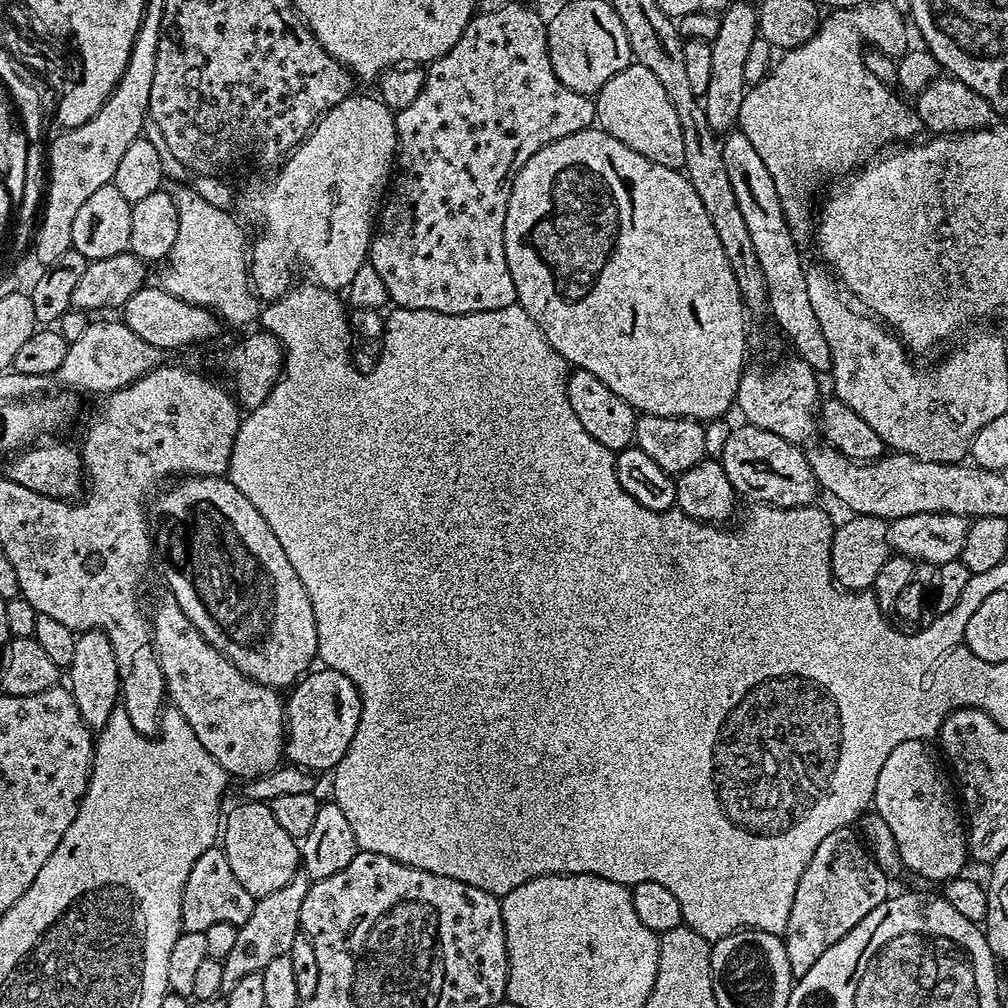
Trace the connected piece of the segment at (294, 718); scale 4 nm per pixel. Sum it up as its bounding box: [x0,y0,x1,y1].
[284,667,362,774]

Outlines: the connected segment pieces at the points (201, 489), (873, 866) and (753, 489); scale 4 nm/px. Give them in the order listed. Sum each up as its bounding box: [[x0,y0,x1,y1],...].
[[154,476,318,690],[782,827,890,978],[721,423,818,508]]

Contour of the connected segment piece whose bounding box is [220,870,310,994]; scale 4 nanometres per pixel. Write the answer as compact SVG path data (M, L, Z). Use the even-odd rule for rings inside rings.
M297 870L294 878L290 878L290 882L282 886L282 890L274 890L274 894L266 894L257 899L254 914L250 914L250 918L246 918L246 922L239 925L238 939L228 957L223 960L221 993L234 990L239 979L246 978L246 974L262 971L269 962L274 962L274 958L288 955L290 946L294 946L294 938L302 932L300 915L309 883L308 875Z

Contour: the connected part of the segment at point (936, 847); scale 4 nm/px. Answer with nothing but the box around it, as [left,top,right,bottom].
[874,740,970,882]

